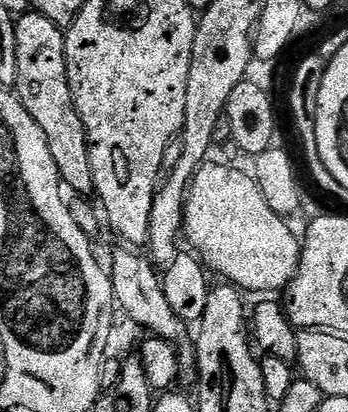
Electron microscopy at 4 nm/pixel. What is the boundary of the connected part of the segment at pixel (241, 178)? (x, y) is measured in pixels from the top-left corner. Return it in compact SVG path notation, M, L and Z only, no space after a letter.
M207 162L203 164L202 169L194 175L194 180L190 183L190 191L186 194L186 209L182 215L182 227L184 229L185 239L190 239L190 244L195 253L208 265L211 273L219 272L222 275L223 281L229 282L239 290L245 290L250 292L262 292L258 294L278 294L278 292L287 287L290 281L293 280L296 270L298 269L298 263L302 257L302 246L299 237L294 237L294 232L289 228L287 221L281 216L277 216L272 210L272 206L268 206L268 202L264 202L264 194L260 190L260 186L254 181L253 175L241 172L238 168L229 168L226 164L213 164L213 162Z

